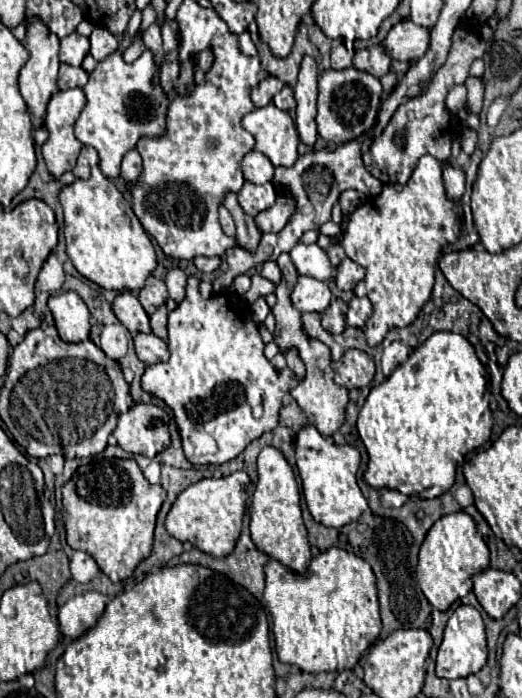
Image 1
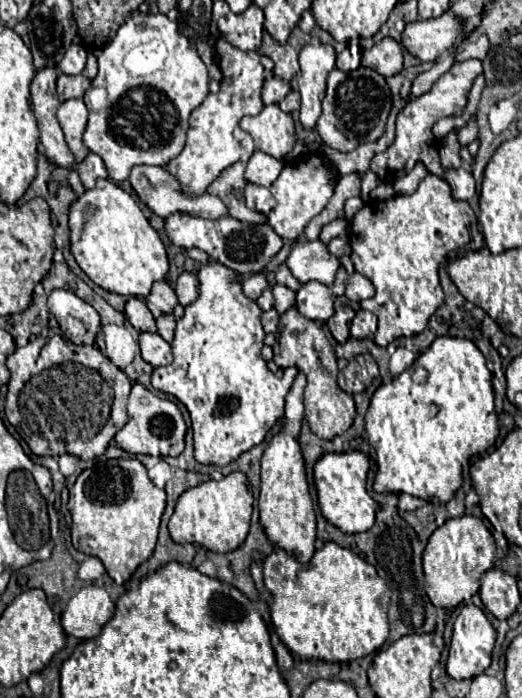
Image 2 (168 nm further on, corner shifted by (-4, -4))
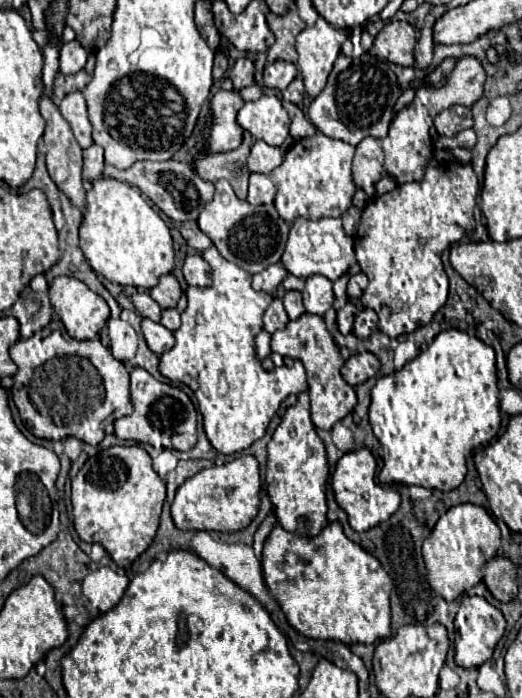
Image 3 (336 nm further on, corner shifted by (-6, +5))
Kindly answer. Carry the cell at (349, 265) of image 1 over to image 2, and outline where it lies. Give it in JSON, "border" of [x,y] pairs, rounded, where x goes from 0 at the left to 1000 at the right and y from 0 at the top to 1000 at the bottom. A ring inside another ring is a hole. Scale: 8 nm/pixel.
{"border":[[[676,390],[665,401],[665,413],[661,413],[661,424],[669,430],[680,430],[680,433],[692,433],[699,427],[711,427],[718,421],[718,413],[711,407],[707,398],[692,395],[688,390]]]}

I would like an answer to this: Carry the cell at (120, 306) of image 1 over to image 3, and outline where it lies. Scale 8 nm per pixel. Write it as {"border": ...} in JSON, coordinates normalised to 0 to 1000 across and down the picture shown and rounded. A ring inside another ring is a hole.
{"border":[[[255,420],[255,434],[259,434],[259,443],[274,451],[274,454],[285,454],[293,460],[305,460],[308,457],[308,440],[289,428],[285,420]]]}

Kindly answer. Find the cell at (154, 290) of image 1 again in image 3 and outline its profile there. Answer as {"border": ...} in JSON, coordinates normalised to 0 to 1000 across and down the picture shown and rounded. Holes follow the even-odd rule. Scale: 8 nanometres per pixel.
{"border":[[[328,391],[324,394],[312,394],[305,400],[305,405],[289,414],[289,426],[305,434],[308,443],[339,440],[339,431],[343,431],[347,423],[351,423],[351,417],[343,411],[343,403]]]}

